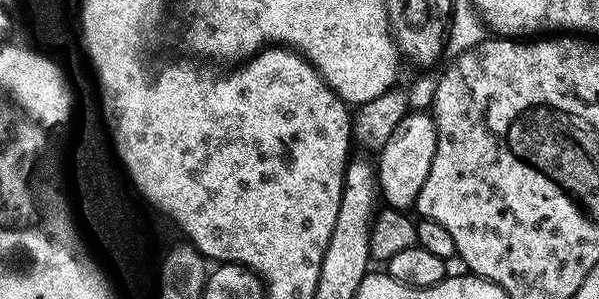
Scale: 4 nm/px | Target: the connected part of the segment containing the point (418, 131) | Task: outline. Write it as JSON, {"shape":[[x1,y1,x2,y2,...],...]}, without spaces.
{"shape":[[409,111,408,115,394,126,394,134,386,138,386,146,378,153,378,163,375,165,376,179,378,181,378,192,383,203,389,208,408,210,413,207,418,198,418,190,422,190,422,185,426,183,426,174,430,174,430,162,434,162,434,150,436,149,436,122,427,111]]}

